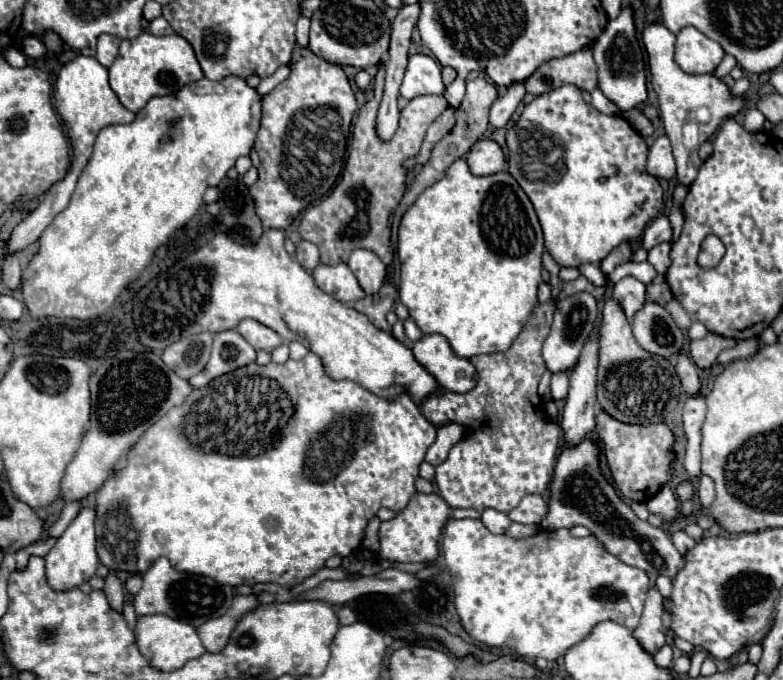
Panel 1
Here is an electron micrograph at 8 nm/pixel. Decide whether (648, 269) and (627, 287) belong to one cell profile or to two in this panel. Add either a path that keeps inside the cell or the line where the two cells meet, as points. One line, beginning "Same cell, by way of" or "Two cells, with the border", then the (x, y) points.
Two cells, with the border (612, 285), (618, 283), (626, 276), (633, 276), (647, 285)

